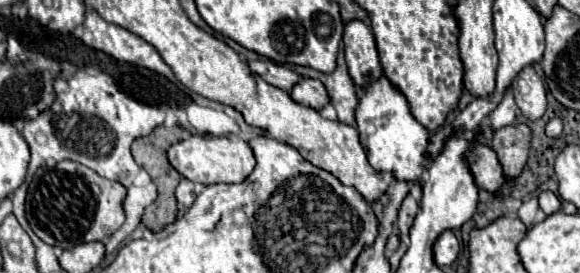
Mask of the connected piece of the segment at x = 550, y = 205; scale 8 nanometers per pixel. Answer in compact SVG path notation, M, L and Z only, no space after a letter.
M542 191L542 193L540 193L540 209L542 209L546 215L556 213L560 207L562 207L562 201L560 201L558 195L554 195L552 191Z

